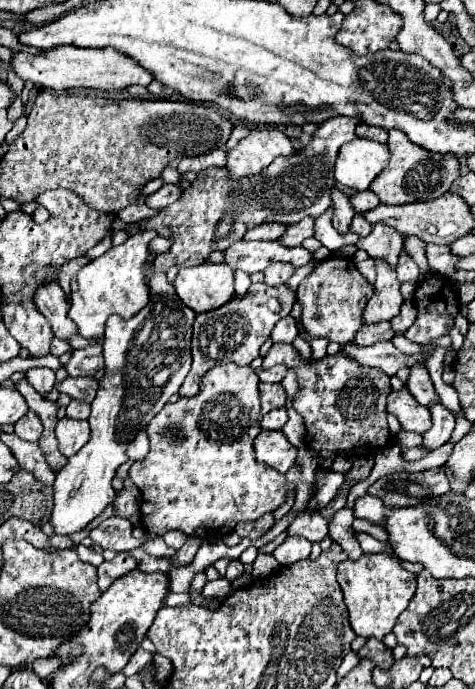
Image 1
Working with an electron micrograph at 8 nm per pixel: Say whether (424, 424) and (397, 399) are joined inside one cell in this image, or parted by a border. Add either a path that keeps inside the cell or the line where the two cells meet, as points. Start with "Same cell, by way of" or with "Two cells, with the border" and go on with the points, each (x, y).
Same cell, by way of (412, 413)

